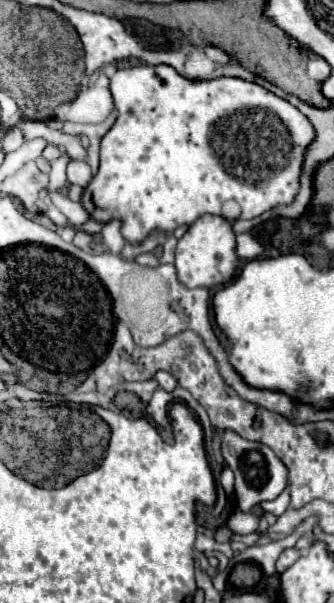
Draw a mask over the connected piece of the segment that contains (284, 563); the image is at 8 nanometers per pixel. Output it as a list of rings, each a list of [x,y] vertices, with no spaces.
[[[296,549],[284,551],[284,553],[278,557],[278,561],[276,561],[276,571],[278,571],[278,573],[284,573],[296,559],[298,559],[298,551],[296,551]]]

